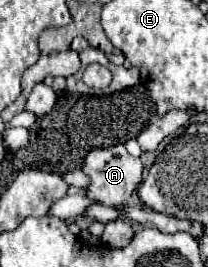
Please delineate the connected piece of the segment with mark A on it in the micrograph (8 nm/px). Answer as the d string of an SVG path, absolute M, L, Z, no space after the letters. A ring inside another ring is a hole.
M114 145L110 149L96 149L90 151L84 159L82 171L90 177L90 187L86 189L88 195L108 207L126 207L130 203L130 197L134 195L136 187L142 181L142 161L138 157L132 157L124 145Z

